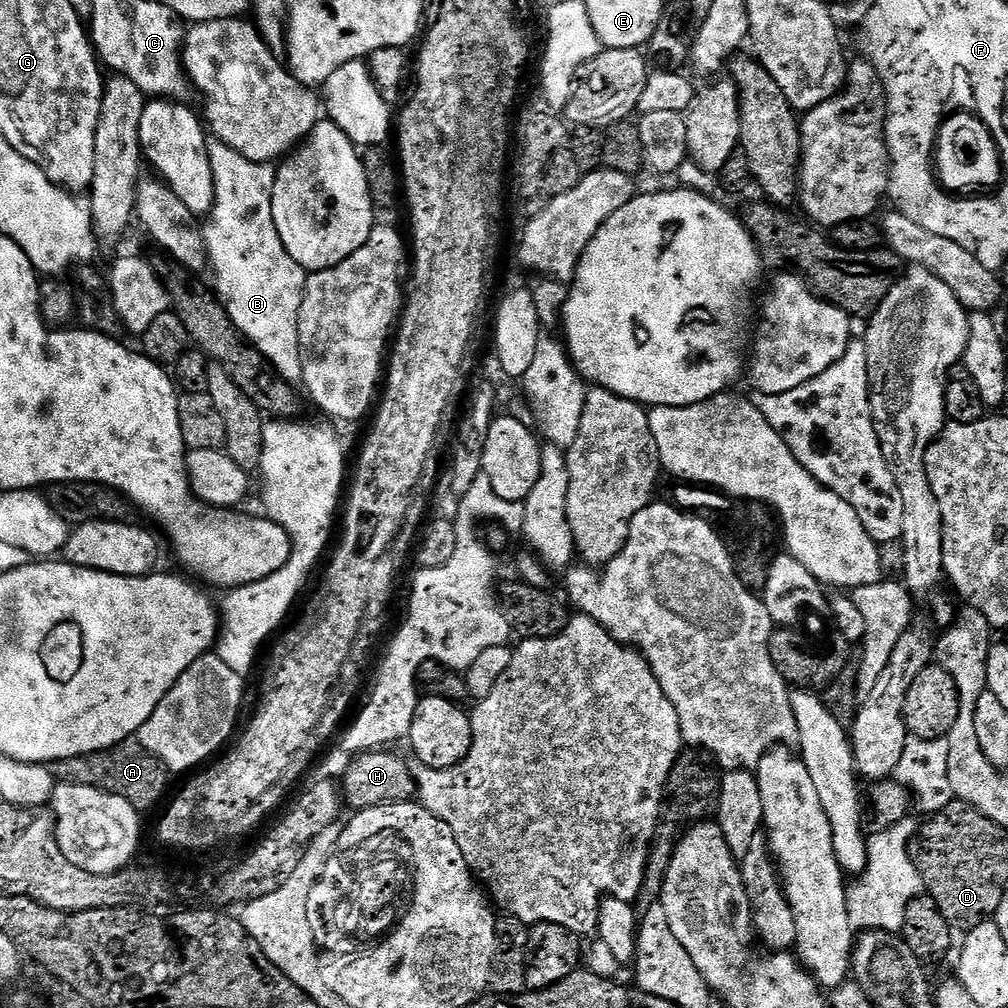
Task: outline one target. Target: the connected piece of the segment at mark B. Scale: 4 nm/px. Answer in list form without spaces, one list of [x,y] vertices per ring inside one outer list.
[[[213,139],[208,146],[208,157],[214,174],[214,206],[203,225],[204,251],[208,254],[207,267],[212,268],[216,279],[214,291],[224,309],[230,314],[234,326],[262,355],[269,360],[273,369],[289,382],[302,377],[300,361],[300,339],[298,338],[298,314],[302,310],[302,298],[306,290],[309,273],[282,246],[278,226],[274,226],[272,195],[276,181],[276,168],[271,163],[259,164],[250,158],[242,158],[230,146]]]

